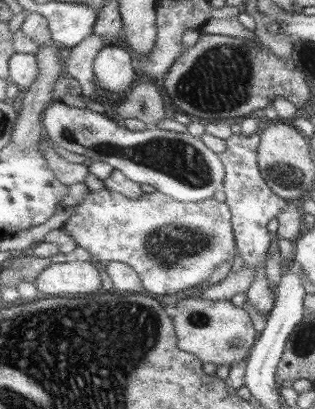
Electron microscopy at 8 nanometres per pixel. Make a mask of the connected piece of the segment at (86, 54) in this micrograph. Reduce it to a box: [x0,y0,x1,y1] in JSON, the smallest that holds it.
[65,33,108,96]

